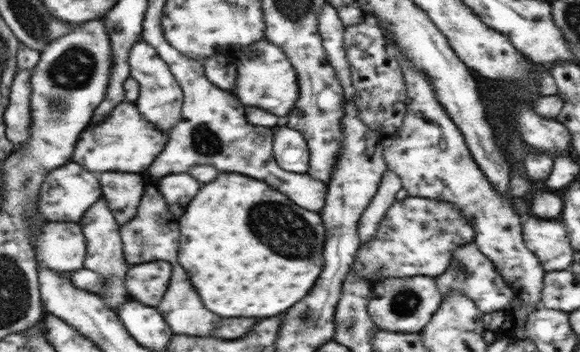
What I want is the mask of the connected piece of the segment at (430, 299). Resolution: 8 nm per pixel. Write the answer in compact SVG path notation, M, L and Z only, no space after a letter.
M425 275L414 277L387 277L371 284L368 311L380 330L398 333L419 333L441 305L443 296L437 289L436 279Z

